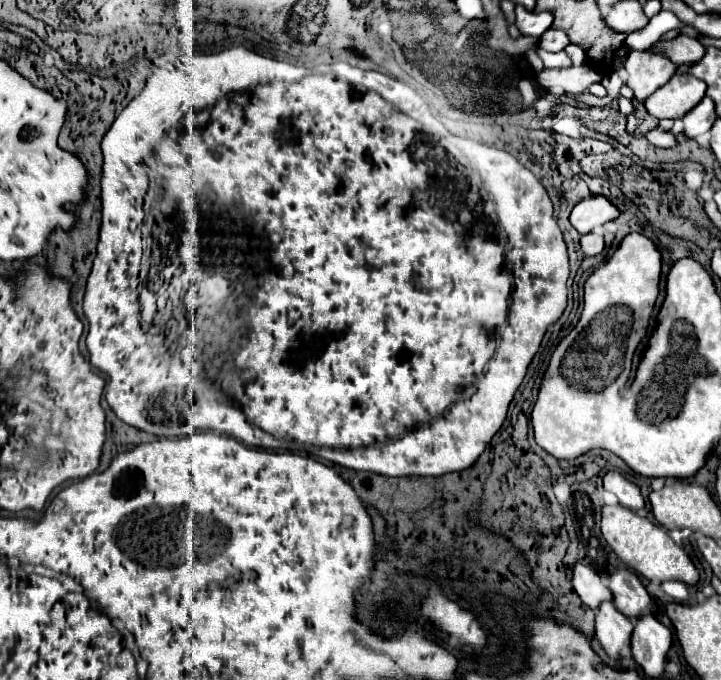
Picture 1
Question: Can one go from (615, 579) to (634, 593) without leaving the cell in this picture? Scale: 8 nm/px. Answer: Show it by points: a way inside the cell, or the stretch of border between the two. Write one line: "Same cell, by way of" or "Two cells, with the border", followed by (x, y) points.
Same cell, by way of (622, 589)

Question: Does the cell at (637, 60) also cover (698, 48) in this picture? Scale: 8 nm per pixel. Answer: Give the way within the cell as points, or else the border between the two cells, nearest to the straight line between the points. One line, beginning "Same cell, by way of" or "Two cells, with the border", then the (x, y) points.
Two cells, with the border (652, 48), (653, 50), (655, 50), (655, 52), (667, 54), (667, 56), (681, 68)

